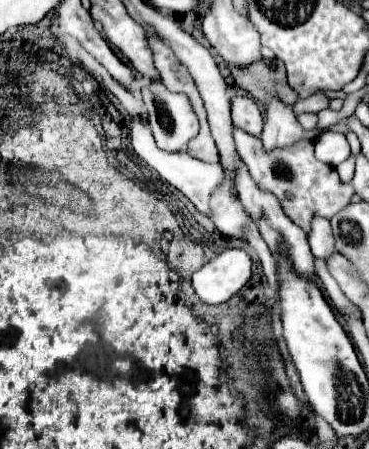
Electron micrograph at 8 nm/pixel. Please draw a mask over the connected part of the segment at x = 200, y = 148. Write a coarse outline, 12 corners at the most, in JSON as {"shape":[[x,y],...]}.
{"shape":[[207,116],[199,118],[201,130],[187,148],[193,158],[219,162]]}

